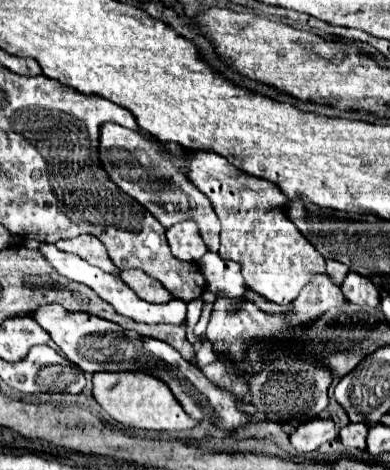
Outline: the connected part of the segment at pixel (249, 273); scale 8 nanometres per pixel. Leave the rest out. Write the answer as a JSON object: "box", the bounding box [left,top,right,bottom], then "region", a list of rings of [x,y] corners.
{"box":[141,131,325,305],"region":[[[145,131],[141,133],[147,141],[157,143],[169,157],[185,161],[187,179],[211,199],[211,205],[221,221],[223,231],[219,255],[223,259],[241,263],[245,285],[251,291],[263,295],[269,301],[287,305],[297,299],[311,273],[325,271],[325,259],[321,257],[321,253],[317,253],[317,249],[309,245],[309,241],[301,233],[297,233],[297,227],[281,213],[281,209],[277,209],[277,203],[281,205],[281,201],[285,201],[285,195],[275,183],[251,177],[249,173],[231,167],[231,163],[217,153],[189,151],[175,143],[161,143]]]}

